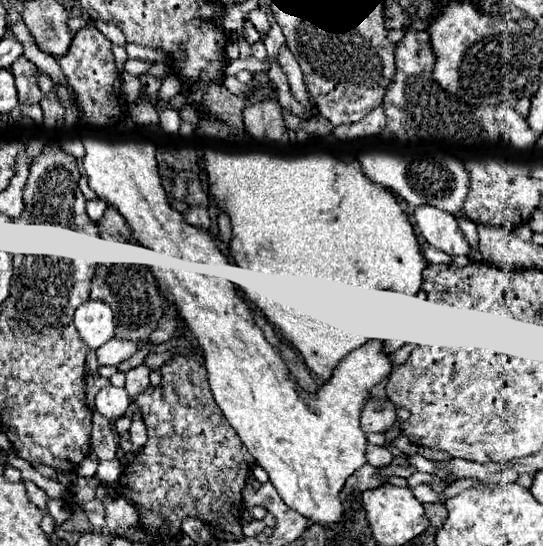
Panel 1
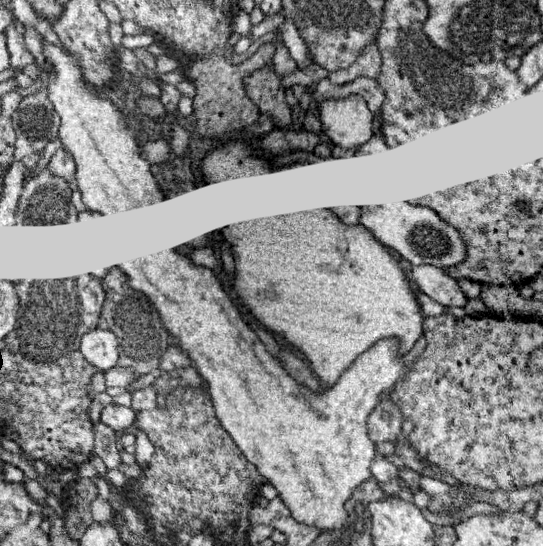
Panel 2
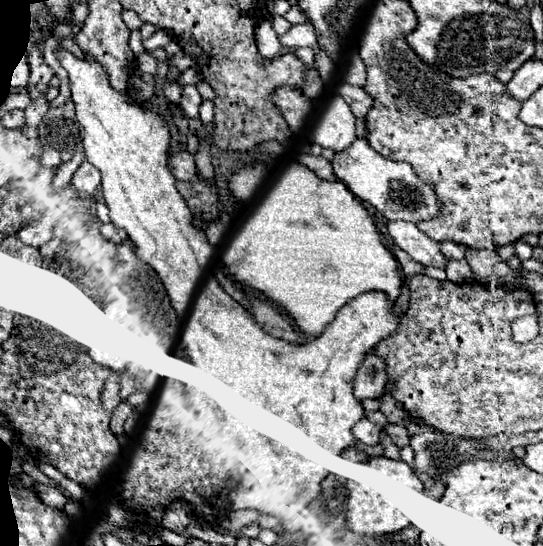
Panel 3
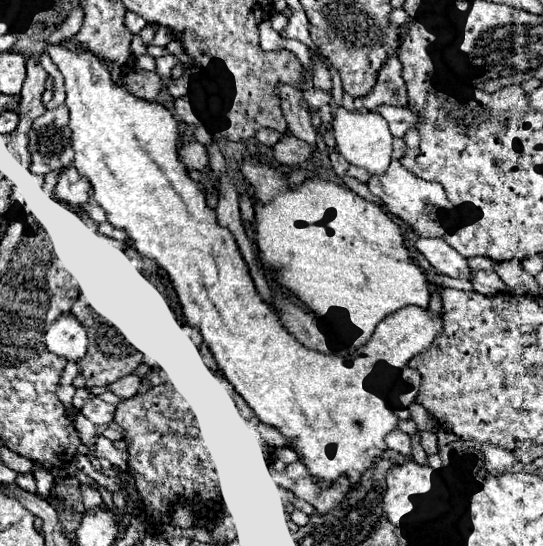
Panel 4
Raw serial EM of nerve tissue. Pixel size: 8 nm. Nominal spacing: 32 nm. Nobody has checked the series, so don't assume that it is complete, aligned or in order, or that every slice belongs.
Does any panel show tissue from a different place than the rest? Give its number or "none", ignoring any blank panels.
none

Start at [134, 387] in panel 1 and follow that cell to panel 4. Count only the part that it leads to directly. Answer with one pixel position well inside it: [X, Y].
[126, 387]

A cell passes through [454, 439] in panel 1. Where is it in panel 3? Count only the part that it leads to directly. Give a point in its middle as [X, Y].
[457, 370]

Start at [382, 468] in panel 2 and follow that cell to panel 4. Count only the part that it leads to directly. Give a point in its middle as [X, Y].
[395, 441]

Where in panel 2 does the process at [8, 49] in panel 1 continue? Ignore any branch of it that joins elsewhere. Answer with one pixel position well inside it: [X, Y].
[0, 20]

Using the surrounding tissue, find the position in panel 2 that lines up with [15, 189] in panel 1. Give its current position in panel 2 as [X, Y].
[7, 205]

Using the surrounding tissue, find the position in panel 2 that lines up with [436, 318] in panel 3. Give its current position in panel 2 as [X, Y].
[452, 353]

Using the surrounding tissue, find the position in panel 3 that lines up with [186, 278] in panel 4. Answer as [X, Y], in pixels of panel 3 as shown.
[180, 288]

